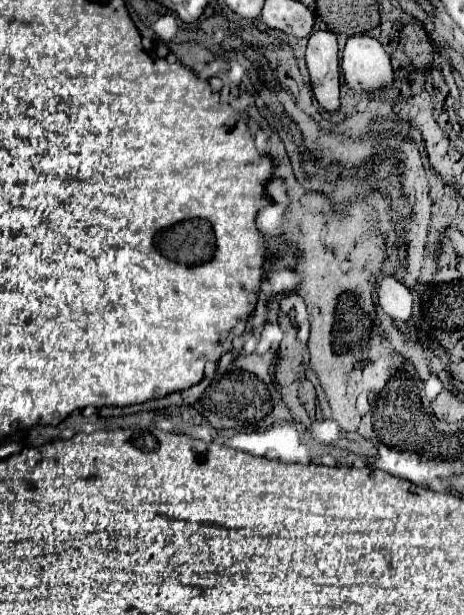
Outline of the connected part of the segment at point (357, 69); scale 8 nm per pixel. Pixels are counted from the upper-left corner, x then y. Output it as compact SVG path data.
M368 35L348 37L342 51L342 71L356 93L372 93L388 87L394 79L390 57L378 39Z

